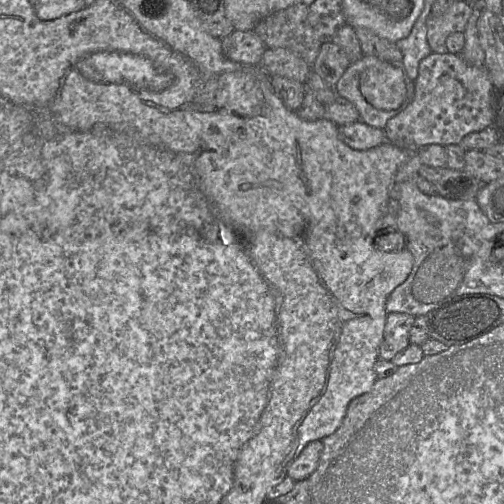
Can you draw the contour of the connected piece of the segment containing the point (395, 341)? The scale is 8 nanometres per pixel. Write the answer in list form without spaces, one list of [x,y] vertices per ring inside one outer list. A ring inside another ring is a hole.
[[[388,313],[383,341],[379,347],[379,358],[390,361],[397,353],[410,345],[409,332],[414,316],[406,313]]]

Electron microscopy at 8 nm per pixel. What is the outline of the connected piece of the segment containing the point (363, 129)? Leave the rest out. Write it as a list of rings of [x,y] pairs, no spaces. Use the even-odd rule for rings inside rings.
[[[360,120],[338,126],[338,136],[354,150],[369,150],[387,141],[383,129],[372,127]]]

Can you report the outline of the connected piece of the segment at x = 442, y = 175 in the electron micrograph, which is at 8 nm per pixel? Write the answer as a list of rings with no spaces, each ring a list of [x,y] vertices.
[[[422,164],[418,174],[436,187],[439,196],[449,200],[476,200],[484,185],[467,171],[446,166],[434,168]]]

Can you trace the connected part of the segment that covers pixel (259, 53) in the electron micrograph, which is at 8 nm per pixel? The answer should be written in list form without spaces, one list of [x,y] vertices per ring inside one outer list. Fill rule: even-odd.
[[[234,30],[221,40],[224,56],[234,62],[244,65],[260,65],[266,46],[253,31]]]

